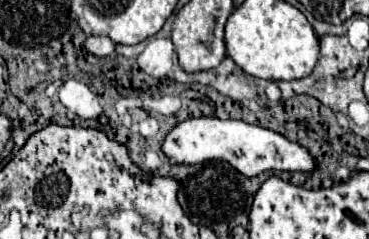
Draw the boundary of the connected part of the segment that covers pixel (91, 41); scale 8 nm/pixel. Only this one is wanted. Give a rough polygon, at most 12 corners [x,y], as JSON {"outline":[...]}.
{"outline":[[87,36],[85,48],[109,56],[115,42],[109,36]]}

